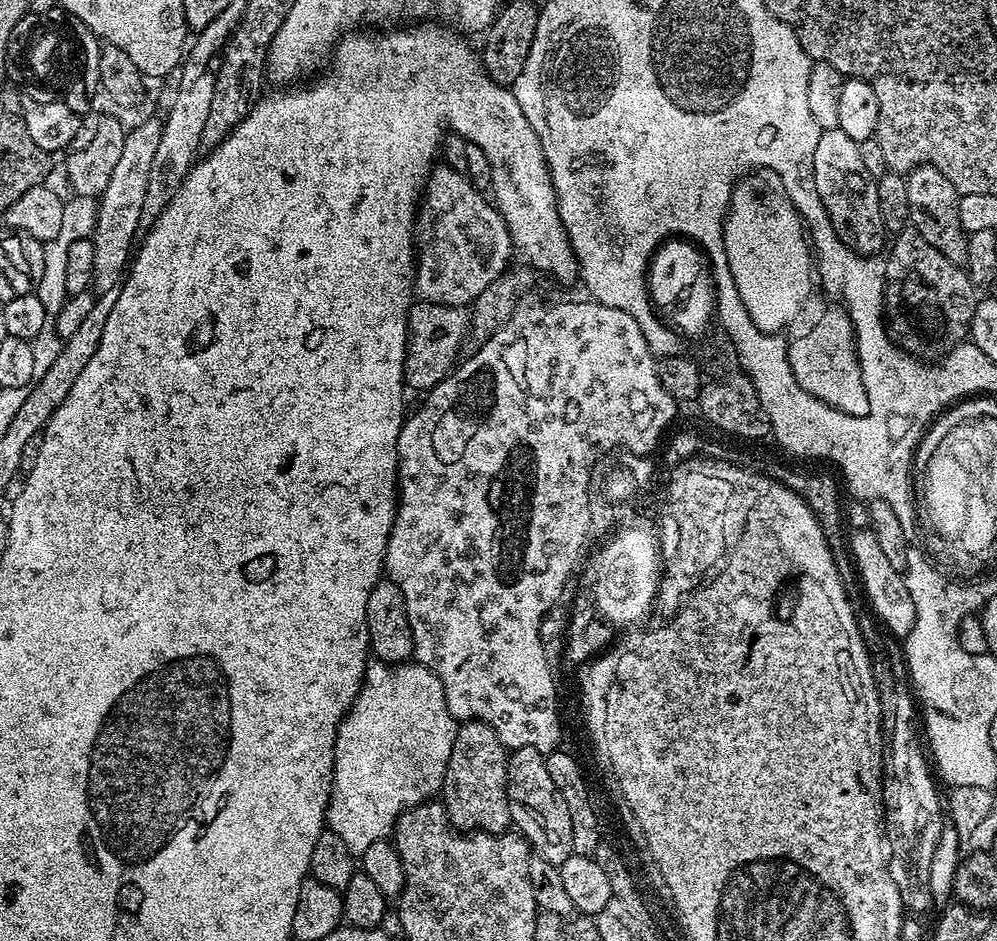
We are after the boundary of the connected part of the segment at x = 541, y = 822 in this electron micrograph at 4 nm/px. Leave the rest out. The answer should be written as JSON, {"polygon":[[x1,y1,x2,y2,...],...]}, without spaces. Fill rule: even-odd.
{"polygon":[[520,747,509,753,507,766,507,801,513,827,529,843,535,855,556,867,574,854,574,833,566,800,546,771,545,755,533,747]]}

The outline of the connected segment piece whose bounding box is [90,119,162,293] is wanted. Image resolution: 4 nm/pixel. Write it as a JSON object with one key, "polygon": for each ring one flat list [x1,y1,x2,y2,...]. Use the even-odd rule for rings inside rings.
{"polygon":[[159,119,144,120,133,128,131,125,126,131,126,143,122,146,120,161,116,163,106,190,98,197,96,225,90,237,94,248,93,274,97,293,116,288,129,267,134,254,134,241,141,229,142,201,146,198,146,181,150,179,150,166,158,150,158,138,162,138,162,123]]}

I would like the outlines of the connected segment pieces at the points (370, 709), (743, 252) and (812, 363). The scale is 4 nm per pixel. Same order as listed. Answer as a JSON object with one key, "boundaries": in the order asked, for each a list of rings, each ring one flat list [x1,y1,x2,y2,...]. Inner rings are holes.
{"boundaries":[[[415,662,403,664,369,663,364,669,364,683,354,698,350,710,340,721,334,742,332,763,332,793,328,799,327,827,342,842,353,857,363,856,372,843,391,837,396,820,409,808,431,801,432,796,444,786,446,766,450,762,450,750,454,750,454,738,458,722,446,706,444,687,437,676,426,666]],[[752,170,736,181,732,203,724,218,724,249,728,259,728,269,738,286,742,306,750,314,754,326,764,332,779,333,800,311,812,296,814,282,814,252,806,235,804,221,792,205,791,198,782,186,782,178,767,170]],[[838,308,824,311,804,336,788,344,788,361,795,381,812,397,850,417,866,417,871,403,866,396,857,356,855,325,847,310]]]}

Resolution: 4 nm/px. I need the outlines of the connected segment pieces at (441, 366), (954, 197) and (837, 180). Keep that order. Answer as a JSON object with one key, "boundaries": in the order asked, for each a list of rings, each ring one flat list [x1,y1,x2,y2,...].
{"boundaries":[[[428,300,408,307,408,349,404,358,404,382,409,389,431,390,451,373,468,339,467,307,458,304,431,304]],[[919,164,907,173,907,193,909,194,909,218,911,227,930,242,938,251,955,264,963,265,968,258,968,237,960,221,960,198,956,187,933,164]],[[825,127,814,150,814,174,818,198,828,212,840,241,862,256,877,255,881,251,879,248,885,247,886,231,879,210,877,177,869,176,866,166,862,166,858,141,840,128]]]}

